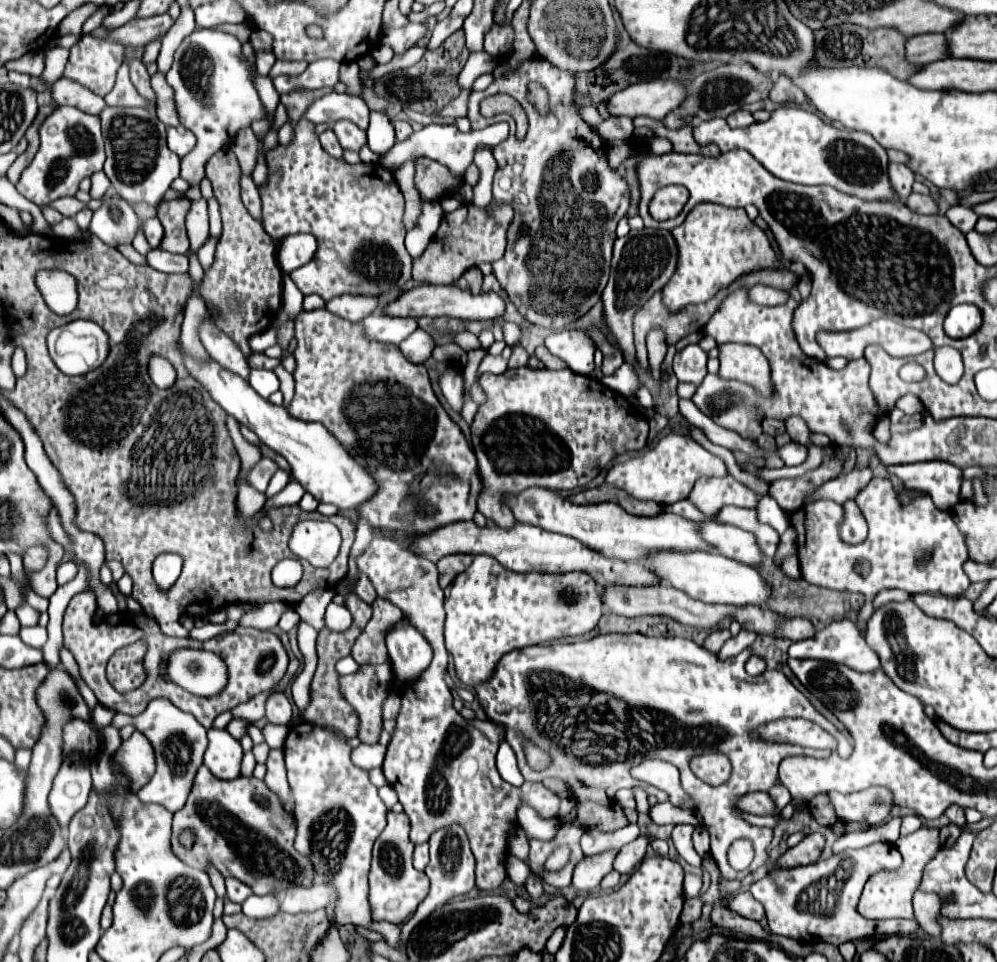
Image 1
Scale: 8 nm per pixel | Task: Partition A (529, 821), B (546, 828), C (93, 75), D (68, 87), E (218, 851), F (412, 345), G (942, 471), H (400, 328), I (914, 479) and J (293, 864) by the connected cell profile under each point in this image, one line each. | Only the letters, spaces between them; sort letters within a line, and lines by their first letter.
A B
C
D
E J
F
G I
H

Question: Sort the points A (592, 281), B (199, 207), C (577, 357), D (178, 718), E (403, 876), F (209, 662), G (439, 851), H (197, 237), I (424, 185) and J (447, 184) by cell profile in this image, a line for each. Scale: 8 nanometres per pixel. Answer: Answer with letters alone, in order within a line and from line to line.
A
B H
C
D
E
F
G
I J

